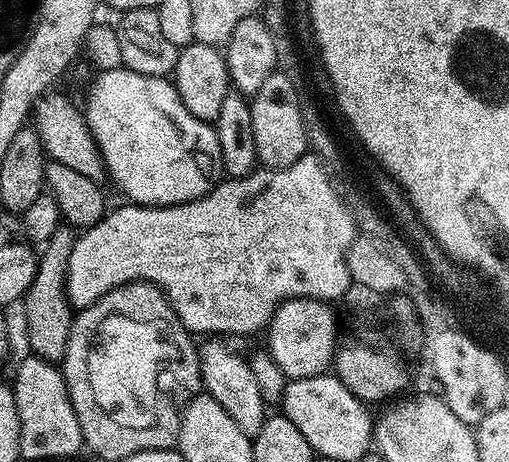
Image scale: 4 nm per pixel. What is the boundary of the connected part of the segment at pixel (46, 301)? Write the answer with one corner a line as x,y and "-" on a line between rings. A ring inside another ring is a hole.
61,224
54,236
43,247
36,264
36,275
30,288
24,293
24,330
28,333
28,346
37,358
59,363
66,352
70,340
70,328
74,317
74,307
68,301
68,265
78,234
73,227

